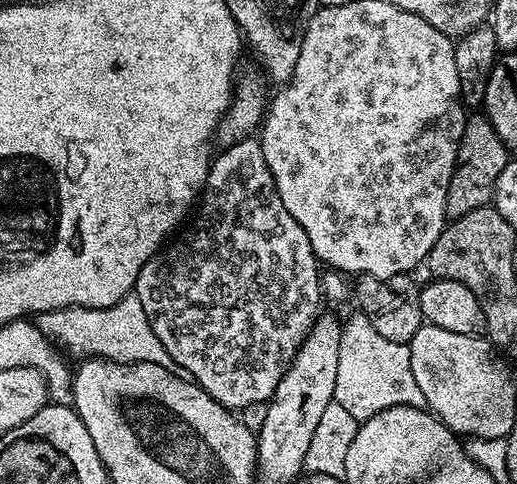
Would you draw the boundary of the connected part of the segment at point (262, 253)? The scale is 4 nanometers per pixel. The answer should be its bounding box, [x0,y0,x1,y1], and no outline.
[133,138,321,410]

